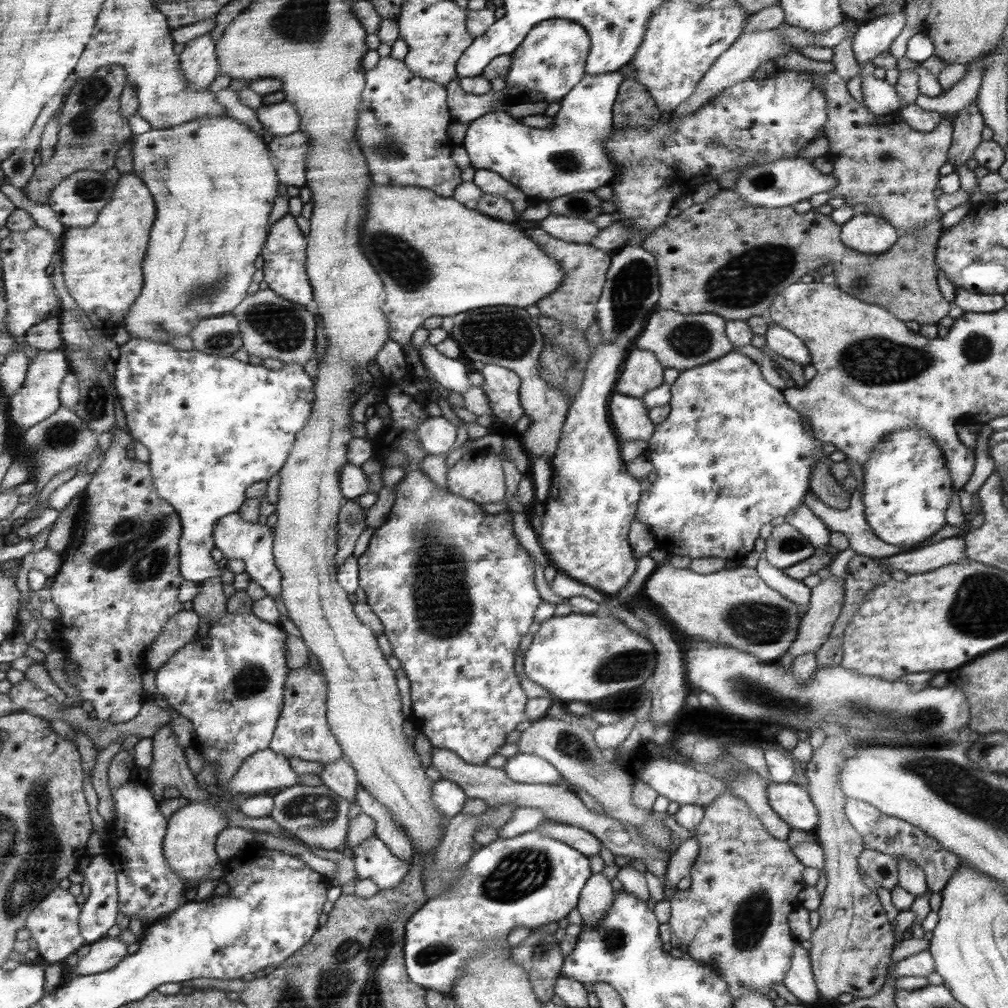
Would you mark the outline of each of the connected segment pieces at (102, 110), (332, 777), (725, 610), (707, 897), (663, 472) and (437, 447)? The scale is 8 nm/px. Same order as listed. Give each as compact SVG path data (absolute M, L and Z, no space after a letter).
M112 64L98 69L96 74L79 79L70 89L60 112L59 144L49 163L41 164L24 193L36 204L50 205L54 188L76 172L96 170L103 173L116 168L118 152L133 139L129 120L122 114L122 97L126 90L126 67Z
M346 756L340 757L336 763L326 765L319 776L323 785L327 786L338 796L346 800L355 800L355 792L359 782Z
M666 562L665 565L657 566L648 577L642 578L640 585L641 591L683 636L694 636L710 644L726 644L767 663L778 662L778 658L789 651L792 640L796 638L796 604L786 600L776 589L770 588L766 581L758 576L755 568L739 564L733 569L724 568L714 573L700 574L688 568L675 568Z
M729 787L726 792L723 792L710 806L705 808L705 818L702 819L701 826L696 829L694 836L699 842L700 852L689 874L691 876L691 886L687 890L676 890L674 897L669 901L671 904L671 917L668 923L673 930L673 934L676 935L681 944L687 944L690 957L706 966L715 968L719 972L719 975L729 985L729 993L734 1003L747 992L751 992L751 990L759 990L759 992L764 990L775 996L774 986L775 984L781 984L781 982L784 983L785 976L791 969L791 962L793 962L793 955L795 954L796 940L792 936L789 927L789 914L802 907L798 894L807 885L802 876L802 871L806 866L793 854L789 842L774 838L766 830L766 827L750 812L743 800L731 793Z
M732 350L732 351L730 351L730 352L729 352L729 354L728 354L728 355L724 355L724 356L721 356L721 358L720 358L720 359L718 359L718 360L716 360L716 361L710 361L710 362L709 362L709 363L706 363L706 364L703 364L703 365L700 365L700 366L697 366L697 367L694 367L694 368L691 368L691 369L688 369L688 370L683 370L683 371L682 371L682 372L680 372L680 374L679 374L679 376L678 376L678 378L677 378L677 379L676 379L676 380L675 380L675 382L674 382L674 383L673 383L673 384L671 384L671 400L670 400L670 401L669 401L669 406L670 406L670 407L671 407L671 412L670 412L670 414L669 414L669 416L668 416L668 418L667 418L667 419L666 419L666 420L664 420L664 421L662 421L662 422L661 422L661 423L660 423L660 424L657 424L657 430L655 430L655 434L654 434L654 435L653 435L653 438L651 438L651 440L650 440L650 442L649 442L649 448L648 448L648 452L647 452L647 453L646 453L646 454L647 454L647 455L648 455L648 458L649 458L649 459L650 459L650 462L651 462L651 463L652 463L652 464L653 464L653 467L654 467L654 468L655 468L655 472L656 472L656 474L657 474L657 476L658 476L658 479L656 479L656 481L655 481L655 482L654 482L654 483L652 483L652 484L653 484L653 485L652 485L652 487L650 487L650 489L648 489L648 491L646 491L646 492L643 492L643 495L642 495L642 498L641 498L641 500L639 500L639 503L638 503L638 506L637 506L637 514L636 514L636 517L637 517L637 520L639 520L639 521L640 521L640 522L643 522L643 523L644 523L644 524L645 524L645 525L646 525L646 526L647 526L647 527L648 527L648 528L649 528L649 531L650 531L650 532L652 532L652 534L654 534L654 536L655 536L655 537L656 537L656 538L657 538L657 542L658 542L658 544L659 544L659 546L660 546L660 547L662 547L662 548L664 548L664 549L666 549L666 550L667 550L667 551L668 551L668 552L669 552L669 554L670 554L670 556L671 556L671 555L675 555L675 554L676 554L676 556L689 556L689 557L690 557L690 558L691 558L691 559L692 559L692 560L693 560L693 559L694 559L694 558L710 558L710 557L716 557L716 558L730 558L730 560L733 560L733 561L734 561L734 558L742 558L742 556L746 556L746 554L748 554L748 552L752 552L752 548L755 548L755 544L754 544L754 540L756 540L756 538L758 538L758 537L759 537L759 536L758 536L758 532L760 532L760 528L762 528L762 526L764 526L764 524L766 524L766 523L769 523L769 522L770 522L770 520L772 520L772 518L774 518L774 517L776 517L776 516L786 516L786 515L787 515L787 514L788 514L788 513L789 513L789 512L790 512L790 511L792 511L792 510L793 510L793 508L796 508L796 507L799 507L799 506L800 506L800 505L801 505L801 504L802 504L802 503L803 503L803 496L804 496L804 495L805 495L805 492L806 492L806 491L807 491L807 490L808 490L808 489L810 489L810 488L809 488L809 480L810 480L810 471L811 471L811 468L812 468L812 467L813 467L813 466L814 466L814 465L815 465L815 464L816 464L816 463L819 463L819 460L820 460L820 459L821 459L821 458L822 458L822 457L824 457L824 458L825 458L825 459L826 459L826 460L827 460L827 463L828 463L828 464L829 464L829 468L830 468L830 464L831 464L831 463L832 463L832 462L831 462L831 461L830 461L830 459L829 459L829 457L828 457L828 455L825 455L825 453L824 453L824 452L823 452L823 450L822 450L822 444L823 444L823 443L822 443L822 442L820 442L820 441L819 441L819 440L817 440L817 439L816 439L816 438L812 438L812 437L811 437L811 436L810 436L810 435L809 435L809 434L808 434L808 433L807 433L807 432L806 432L806 431L805 431L805 430L804 430L804 427L803 427L803 426L802 426L802 423L801 423L801 418L799 418L799 416L800 416L800 415L801 415L801 414L798 414L798 412L797 412L797 410L794 410L794 409L793 409L793 408L792 408L792 406L790 406L790 405L788 405L788 404L787 404L787 403L786 403L786 401L785 401L785 396L782 396L782 392L780 392L780 390L776 390L776 388L775 388L775 387L774 387L774 388L772 388L772 386L770 386L770 384L768 384L768 382L766 382L766 380L764 380L764 378L762 378L762 374L760 374L760 368L758 368L758 364L756 364L756 362L754 362L754 360L750 360L750 358L748 358L748 356L747 356L747 355L744 355L744 354L741 354L741 353L740 353L740 352L738 352L738 351L735 351L735 350Z
M430 417L417 430L417 437L427 454L444 454L456 444L457 426L444 417Z

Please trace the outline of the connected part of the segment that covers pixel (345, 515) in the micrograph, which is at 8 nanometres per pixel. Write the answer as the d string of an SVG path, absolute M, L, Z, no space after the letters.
M354 499L346 501L338 513L335 556L337 568L340 568L340 565L352 554L357 538L366 527L366 509L357 505Z

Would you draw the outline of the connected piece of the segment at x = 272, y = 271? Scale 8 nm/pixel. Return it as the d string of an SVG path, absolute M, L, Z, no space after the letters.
M289 214L274 223L266 239L266 246L262 249L262 258L264 259L263 281L278 296L294 304L300 304L308 307L308 309L313 309L314 291L306 270L307 243L308 237L300 231L295 216Z

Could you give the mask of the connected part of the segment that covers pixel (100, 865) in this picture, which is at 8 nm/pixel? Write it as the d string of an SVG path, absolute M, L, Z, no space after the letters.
M105 853L93 857L89 866L82 873L86 878L86 883L91 885L91 895L83 905L81 929L86 940L93 945L106 938L110 928L114 928L118 922L121 912L119 872L117 866Z

